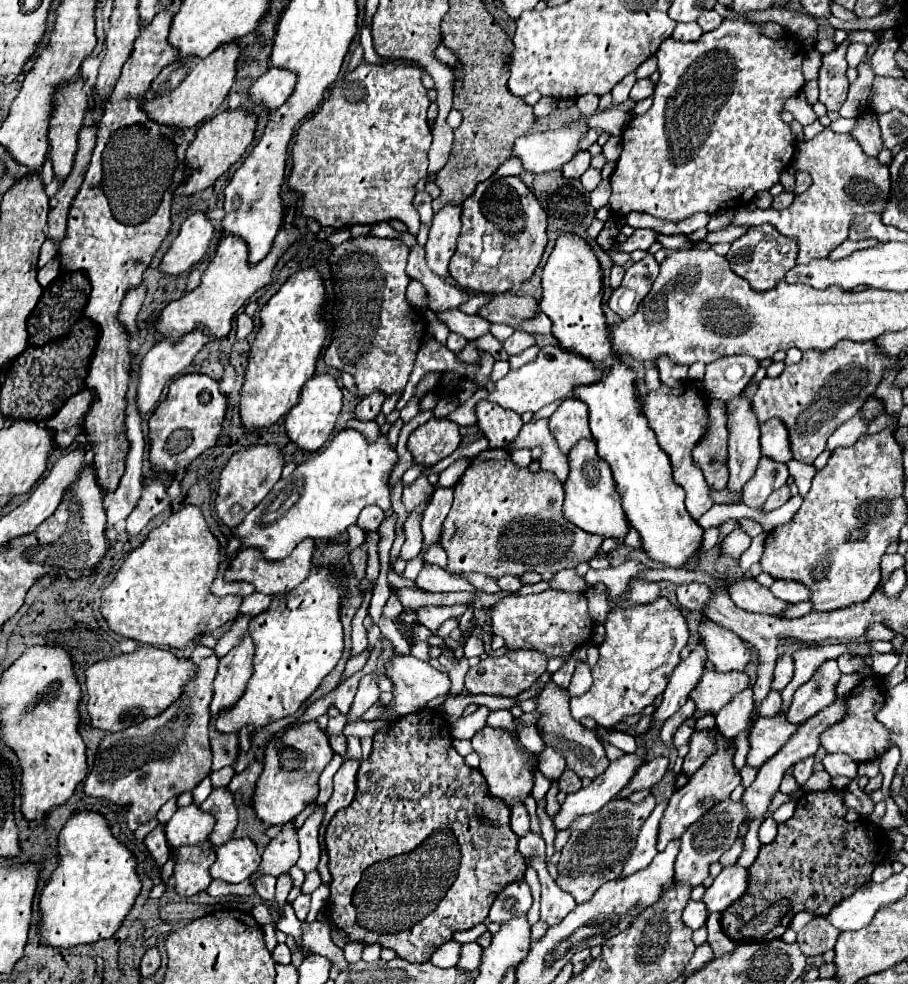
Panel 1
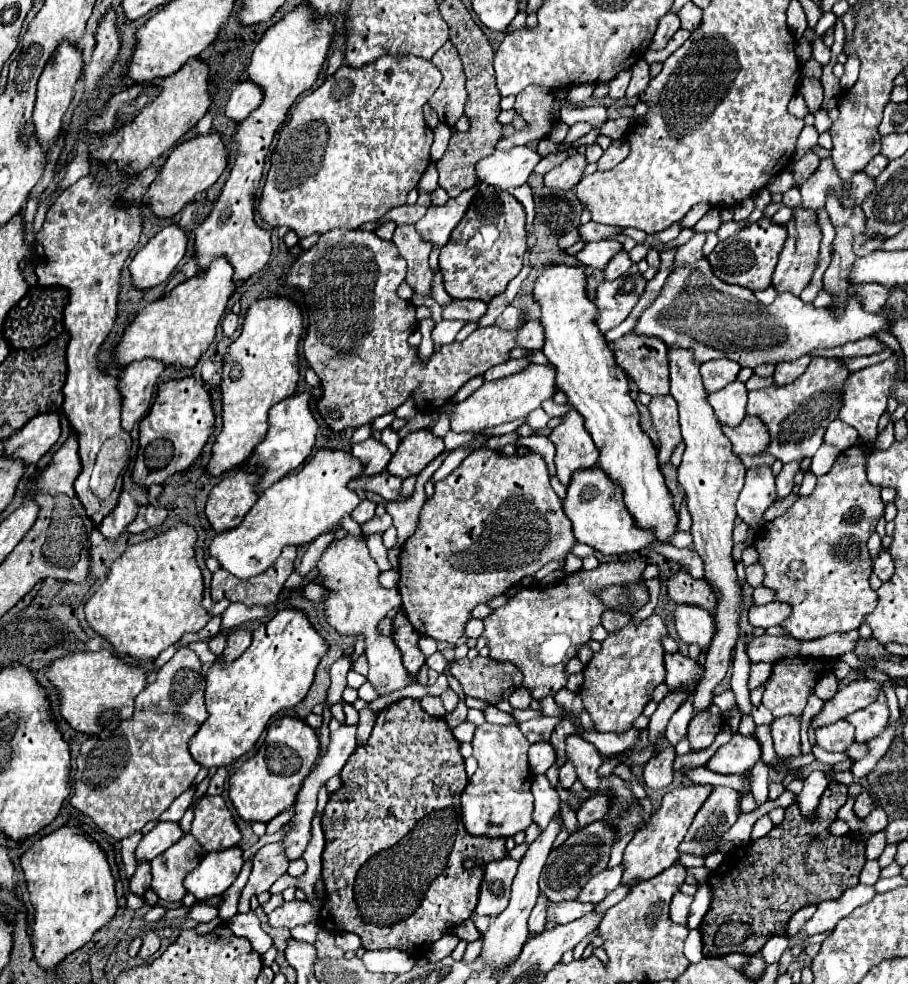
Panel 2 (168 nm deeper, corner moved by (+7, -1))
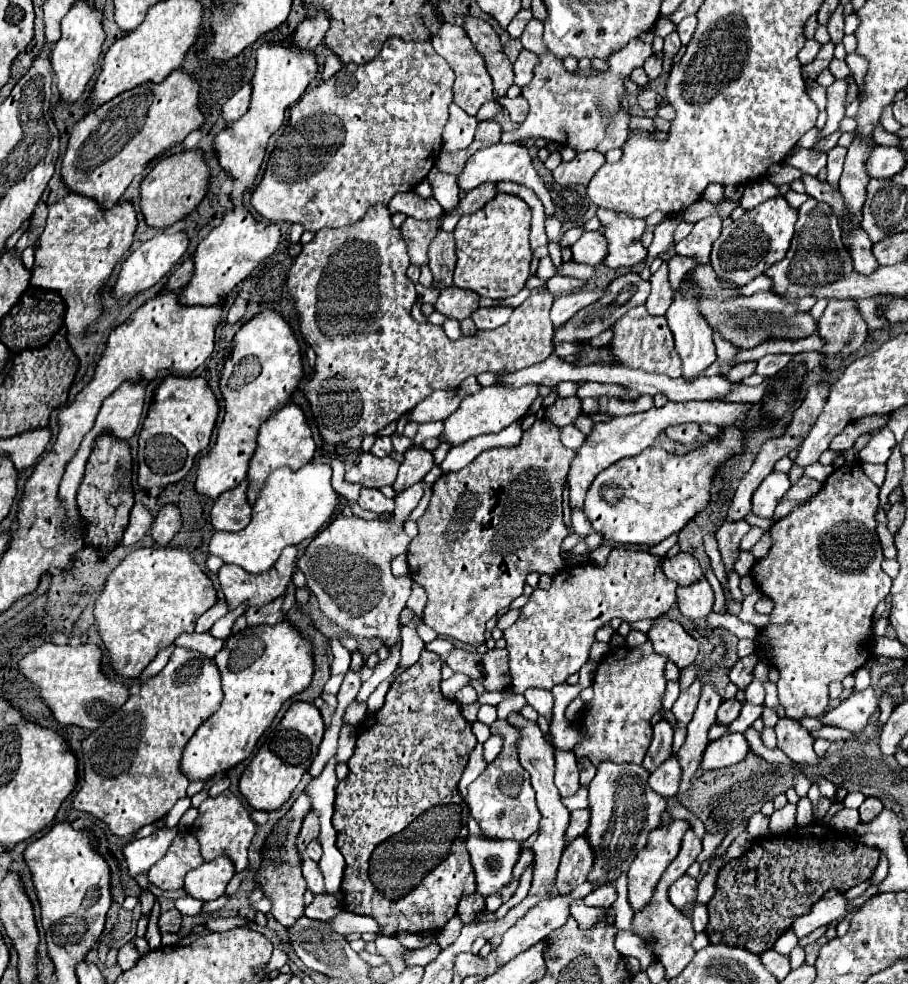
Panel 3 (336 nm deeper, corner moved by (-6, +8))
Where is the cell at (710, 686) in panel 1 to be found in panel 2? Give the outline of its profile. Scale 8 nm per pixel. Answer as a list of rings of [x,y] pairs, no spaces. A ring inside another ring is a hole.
[[[665,652],[665,670],[667,670],[665,684],[669,686],[669,690],[689,684],[689,686],[693,686],[691,694],[703,674],[703,670],[695,664],[695,660],[691,660],[689,656],[683,656],[679,652],[673,652],[673,654]]]

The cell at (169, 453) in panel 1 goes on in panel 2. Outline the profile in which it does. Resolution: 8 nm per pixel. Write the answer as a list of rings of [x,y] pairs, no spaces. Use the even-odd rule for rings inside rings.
[[[181,378],[161,382],[149,414],[139,424],[139,452],[131,474],[133,482],[149,488],[151,484],[163,484],[175,472],[189,468],[199,458],[207,438],[213,432],[213,424],[215,414],[209,392],[203,388],[203,380]]]

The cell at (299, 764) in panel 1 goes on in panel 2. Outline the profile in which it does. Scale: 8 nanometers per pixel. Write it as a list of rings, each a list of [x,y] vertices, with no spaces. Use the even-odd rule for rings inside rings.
[[[283,716],[267,728],[263,746],[253,758],[249,758],[229,780],[229,798],[247,822],[269,822],[283,810],[295,804],[297,792],[301,790],[303,780],[311,772],[315,758],[319,756],[319,738],[317,732],[301,718]]]

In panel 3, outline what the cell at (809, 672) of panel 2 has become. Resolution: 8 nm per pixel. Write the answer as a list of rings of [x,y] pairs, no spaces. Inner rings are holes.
[[[862,461],[838,467],[824,487],[806,503],[796,505],[786,517],[770,527],[772,547],[766,559],[754,565],[754,581],[766,597],[774,601],[772,621],[764,627],[768,639],[768,663],[780,671],[778,699],[790,719],[820,717],[828,707],[828,685],[842,681],[872,657],[874,633],[872,615],[888,593],[892,579],[880,569],[882,549],[876,533],[880,487],[862,471]]]

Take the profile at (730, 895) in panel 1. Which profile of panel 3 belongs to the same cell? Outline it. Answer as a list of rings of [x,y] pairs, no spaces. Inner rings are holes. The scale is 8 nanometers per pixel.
[[[696,905],[692,909],[692,923],[694,923],[694,931],[704,931],[708,925],[708,907],[706,905]]]

